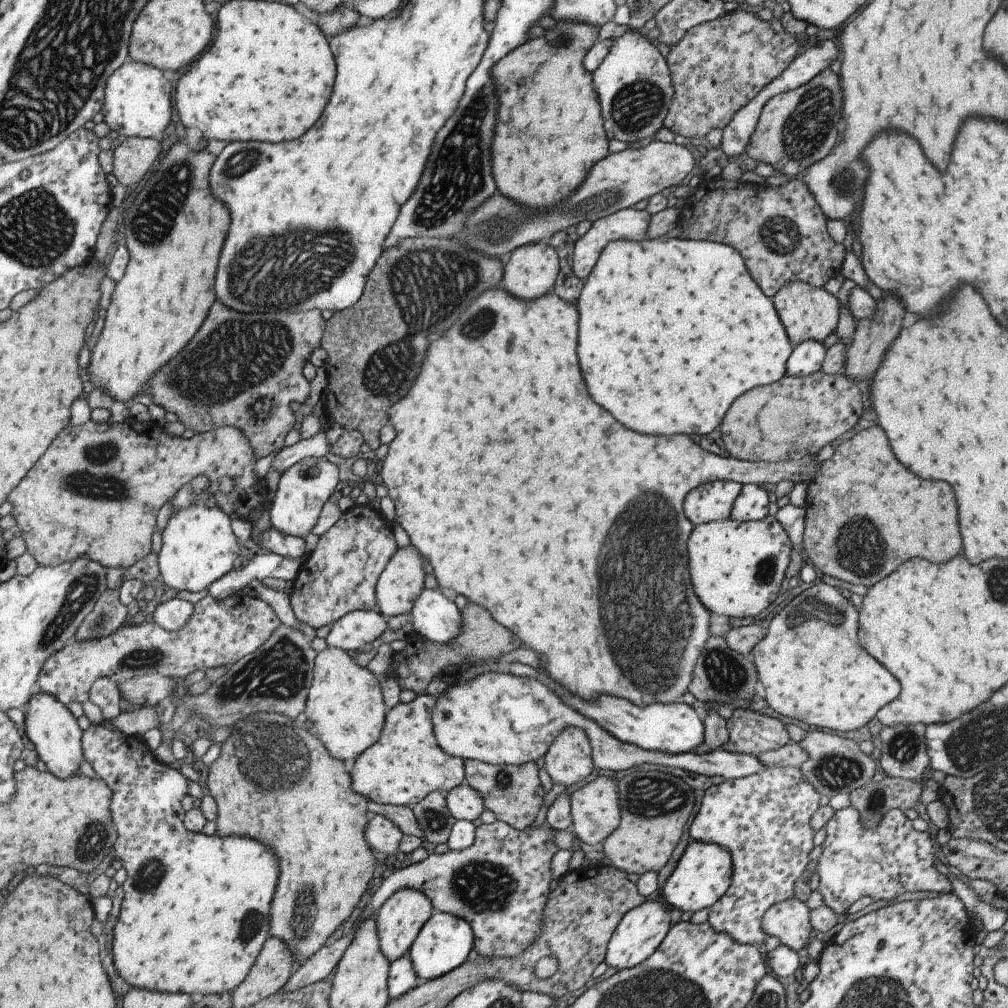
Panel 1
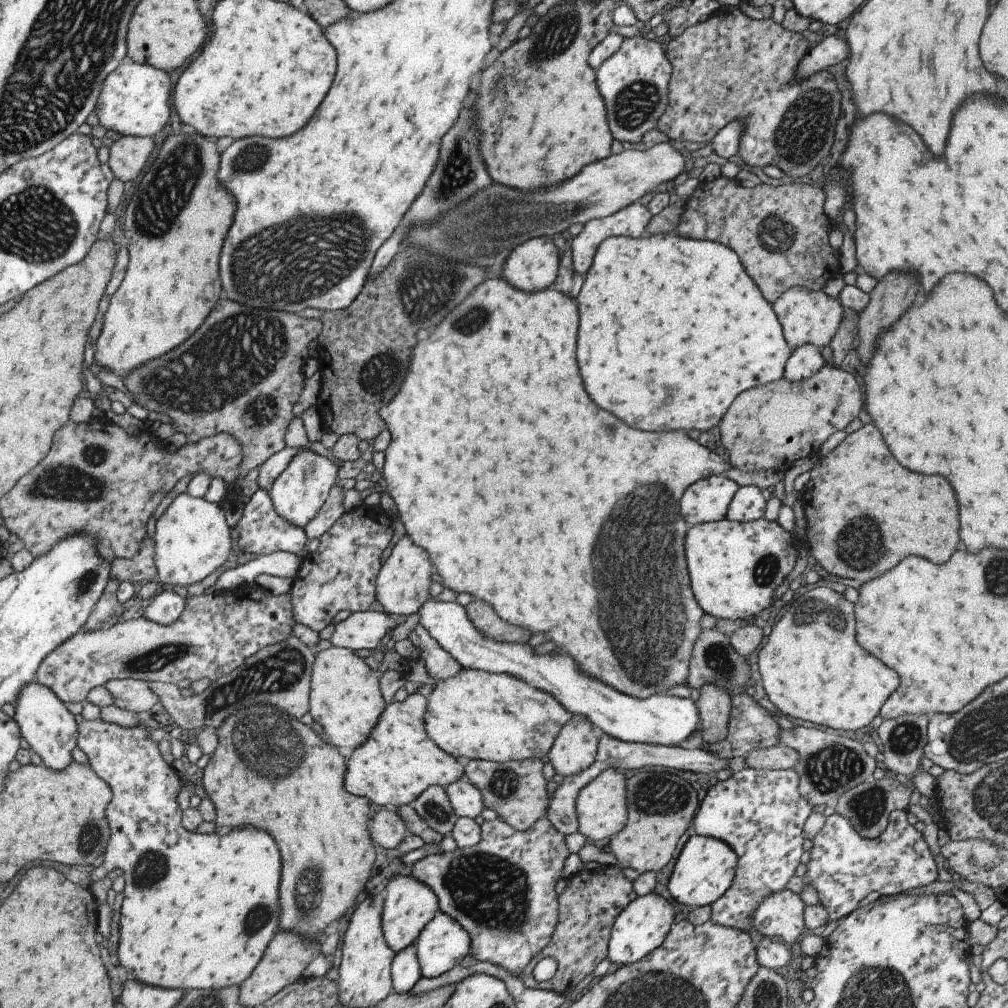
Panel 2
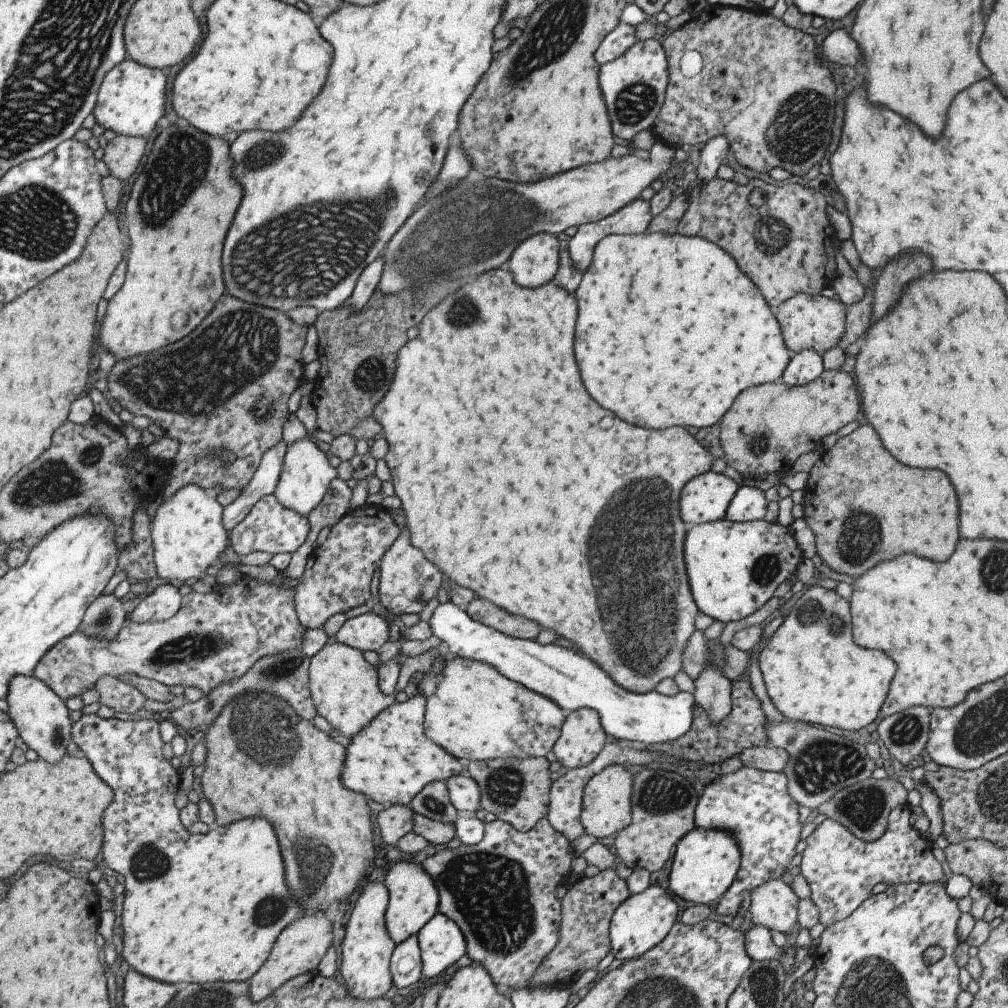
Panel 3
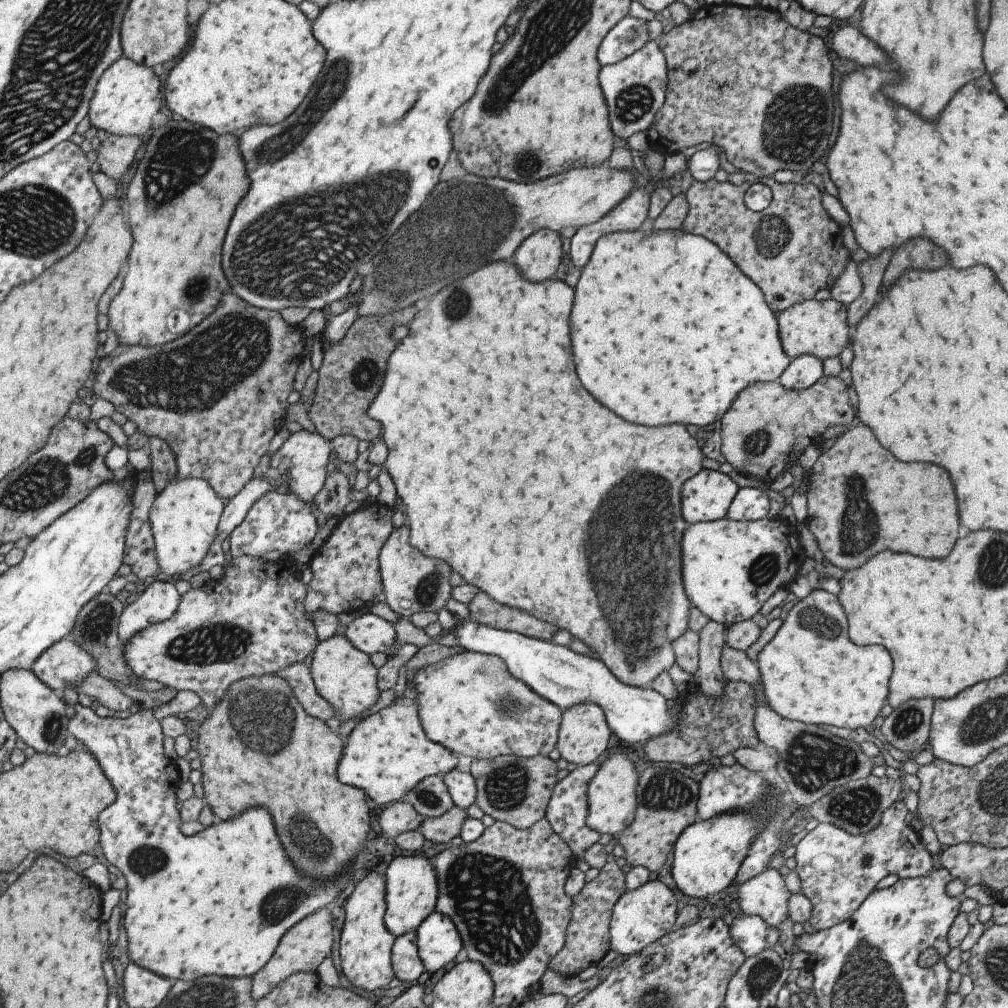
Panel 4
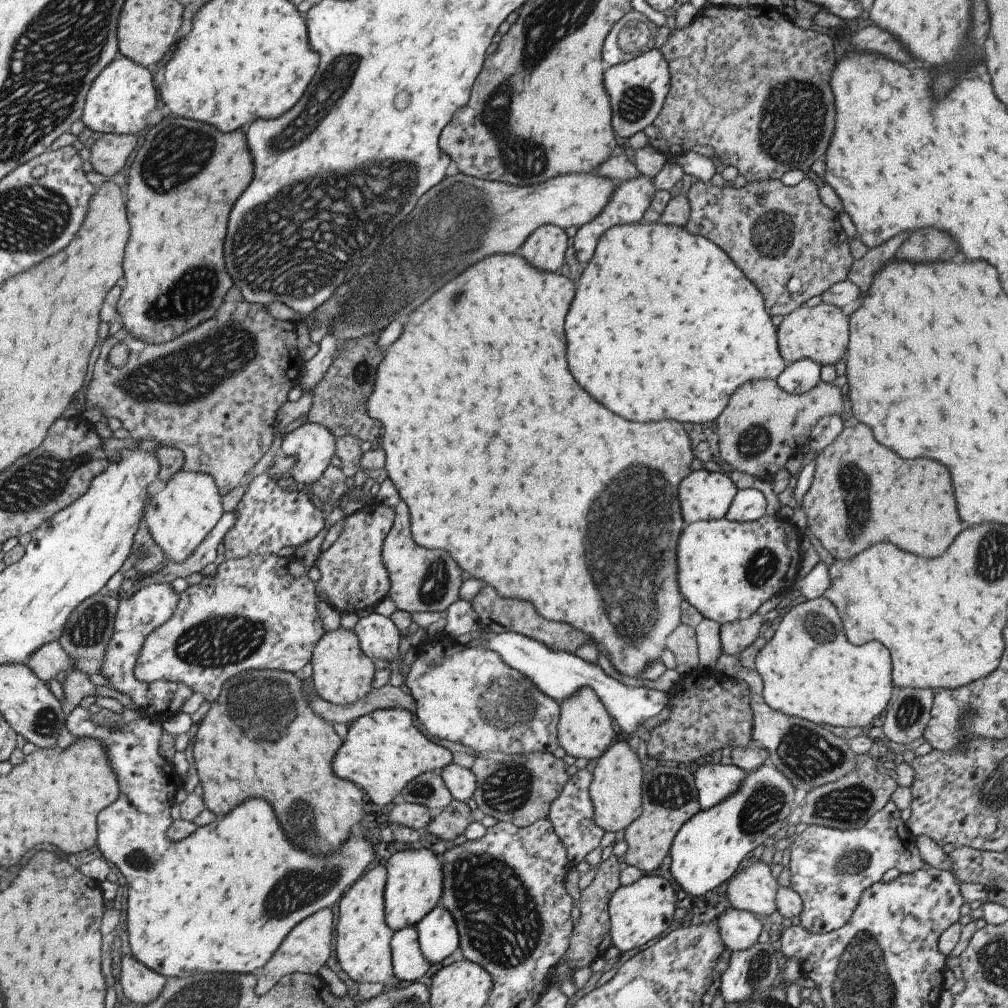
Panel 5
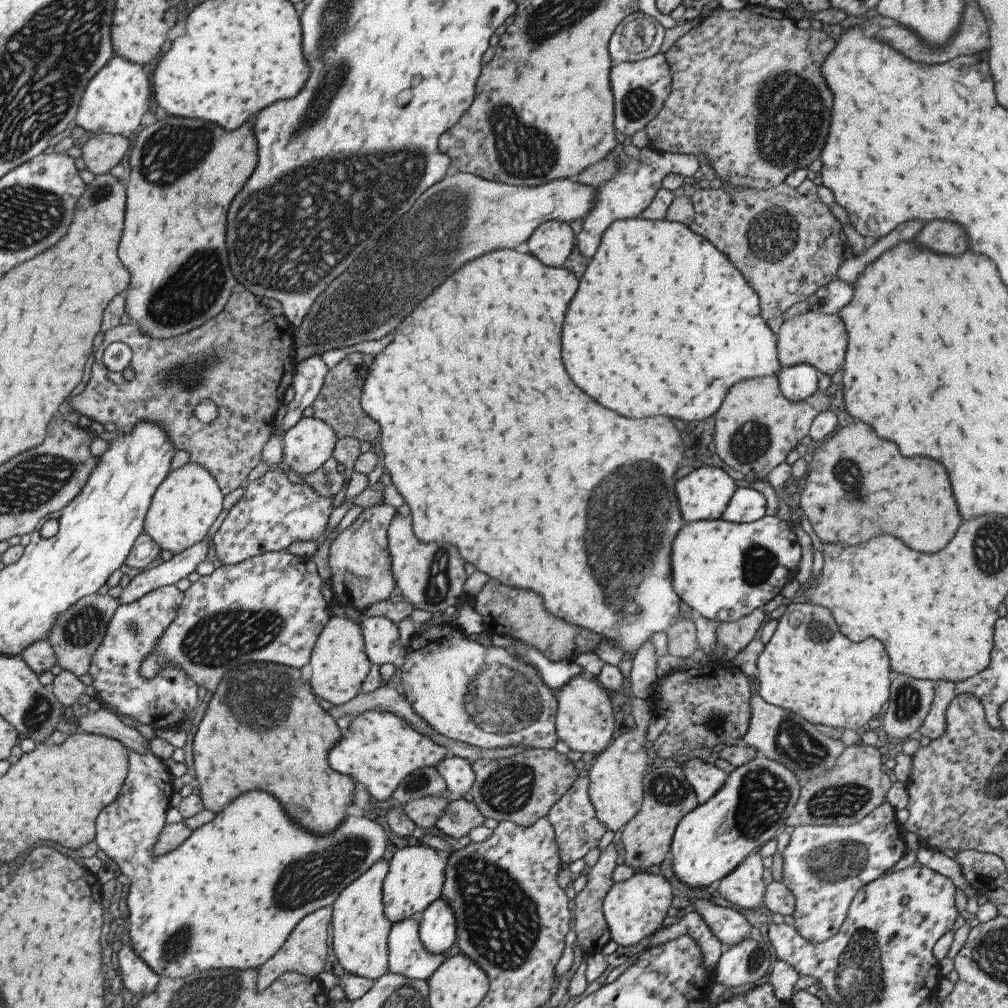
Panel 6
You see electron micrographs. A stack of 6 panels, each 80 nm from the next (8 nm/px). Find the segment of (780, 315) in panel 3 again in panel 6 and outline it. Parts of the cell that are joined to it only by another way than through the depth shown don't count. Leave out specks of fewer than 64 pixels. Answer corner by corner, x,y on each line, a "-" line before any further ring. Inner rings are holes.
806,311
799,316
793,316
781,323
776,337
776,353
780,366
806,364
812,366
819,375
834,375
842,370
844,354
847,344
844,324
837,313
824,315
813,311

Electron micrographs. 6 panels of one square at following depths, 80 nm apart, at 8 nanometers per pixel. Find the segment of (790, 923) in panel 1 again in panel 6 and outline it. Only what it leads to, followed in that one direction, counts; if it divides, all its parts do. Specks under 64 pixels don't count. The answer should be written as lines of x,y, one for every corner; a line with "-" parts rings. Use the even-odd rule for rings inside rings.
757,850
751,851
731,872
717,881
717,892
743,910
762,904
766,884
761,880
764,869

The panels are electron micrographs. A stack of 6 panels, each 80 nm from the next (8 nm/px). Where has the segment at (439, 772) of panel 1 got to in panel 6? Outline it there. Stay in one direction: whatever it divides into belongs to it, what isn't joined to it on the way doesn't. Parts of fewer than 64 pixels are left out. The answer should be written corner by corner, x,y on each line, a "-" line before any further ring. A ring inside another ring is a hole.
371,709
351,718
345,735
340,736
328,750
326,761
335,772
362,784
376,801
383,801
391,798
403,777
418,768
435,767
447,754
445,748
421,736
398,716

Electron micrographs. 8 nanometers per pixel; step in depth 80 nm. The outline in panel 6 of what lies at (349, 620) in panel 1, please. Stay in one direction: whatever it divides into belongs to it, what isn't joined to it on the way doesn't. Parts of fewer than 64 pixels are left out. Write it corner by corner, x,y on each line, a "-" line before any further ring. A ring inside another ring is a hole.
361,611
358,622
370,664
379,667
380,664
389,662
399,667
404,648
399,642
397,625
382,616
365,616

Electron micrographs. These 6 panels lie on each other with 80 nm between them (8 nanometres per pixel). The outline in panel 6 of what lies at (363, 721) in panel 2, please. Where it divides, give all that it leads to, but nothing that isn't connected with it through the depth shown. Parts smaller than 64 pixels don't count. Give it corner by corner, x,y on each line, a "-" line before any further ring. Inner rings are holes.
335,598
331,600
329,607
329,620
317,635
310,652
308,663
311,677
308,683
309,690
318,700
323,698
325,702
336,706
345,704
351,697
360,693
360,684
364,676
367,676
371,664
364,651
359,622
345,617
345,606
337,604

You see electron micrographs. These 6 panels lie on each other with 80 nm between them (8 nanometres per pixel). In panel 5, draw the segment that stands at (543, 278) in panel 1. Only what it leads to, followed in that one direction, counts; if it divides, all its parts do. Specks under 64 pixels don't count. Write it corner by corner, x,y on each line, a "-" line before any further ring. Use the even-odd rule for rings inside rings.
555,225
536,228
521,245
519,254
540,271
556,272
564,261
569,238

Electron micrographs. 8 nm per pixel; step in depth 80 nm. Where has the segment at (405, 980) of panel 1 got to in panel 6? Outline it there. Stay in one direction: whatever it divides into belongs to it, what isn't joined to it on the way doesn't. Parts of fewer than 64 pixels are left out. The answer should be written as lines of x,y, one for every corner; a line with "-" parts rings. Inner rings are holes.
418,917
390,923
386,938
388,971
426,981
445,960
447,951
430,953
418,937

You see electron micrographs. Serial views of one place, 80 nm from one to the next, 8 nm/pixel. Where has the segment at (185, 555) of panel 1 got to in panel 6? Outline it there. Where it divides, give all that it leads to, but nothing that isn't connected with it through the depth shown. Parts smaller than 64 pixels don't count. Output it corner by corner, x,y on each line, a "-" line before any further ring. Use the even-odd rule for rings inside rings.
188,460
183,466
174,468
155,493
146,516
145,532
155,539
161,549
175,555
185,551
207,534
209,526
221,512
219,489
214,477
201,465

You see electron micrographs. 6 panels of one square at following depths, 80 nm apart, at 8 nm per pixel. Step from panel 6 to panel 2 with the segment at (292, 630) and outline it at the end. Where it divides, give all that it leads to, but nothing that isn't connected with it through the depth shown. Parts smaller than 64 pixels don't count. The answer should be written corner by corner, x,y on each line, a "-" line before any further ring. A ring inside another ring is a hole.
251,583
249,588
237,588
233,592
225,592
225,594
211,593
188,596
184,598
184,607
181,614
170,625
162,625
140,616
138,619
121,621
104,631
79,631
77,635
72,636
69,640
66,640
65,643
58,646
49,656
47,656
39,667
36,680
45,686
48,686
51,690
54,690
55,694
57,694
63,702
80,702
83,704
86,702
87,695
90,694
91,690
98,686
104,686
104,684
108,683
111,679
163,681
164,683
174,685
179,680
190,680
190,682
195,682
195,680
201,680
201,678
207,678
207,680
211,681
221,679
222,676
234,671
237,667
241,667
242,663
251,655
254,655
259,649
284,641
288,636
293,636
292,623
294,620
292,618
290,600
291,595
289,592
284,595
273,595
269,591
262,589
259,585
254,583

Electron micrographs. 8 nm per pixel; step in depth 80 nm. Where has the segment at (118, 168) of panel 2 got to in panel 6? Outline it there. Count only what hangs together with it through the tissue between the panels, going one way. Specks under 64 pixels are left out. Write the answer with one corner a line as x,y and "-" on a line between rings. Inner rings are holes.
97,133
81,146
81,158
87,170
95,175
104,175
111,172
125,158
129,148
131,142
126,136

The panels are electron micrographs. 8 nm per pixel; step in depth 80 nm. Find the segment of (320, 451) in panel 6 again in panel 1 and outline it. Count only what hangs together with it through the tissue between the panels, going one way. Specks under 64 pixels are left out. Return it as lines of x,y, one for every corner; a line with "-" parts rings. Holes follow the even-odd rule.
305,457
274,477
267,503
270,524
284,535
305,537
337,484
337,472
337,467
325,457

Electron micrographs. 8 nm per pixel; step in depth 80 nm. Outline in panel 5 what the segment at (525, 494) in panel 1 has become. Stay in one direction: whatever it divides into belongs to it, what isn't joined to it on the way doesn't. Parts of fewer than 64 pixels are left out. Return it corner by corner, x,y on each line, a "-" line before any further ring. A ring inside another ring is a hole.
514,253
489,255
481,262
469,266
459,276
443,284
437,292
433,292
419,308
415,308
415,312
411,312
405,320
399,338
391,346
384,348
385,356
373,374
373,386
366,400
366,413
372,419
378,420
383,427
383,467
388,479
395,485
400,500
409,508
411,534
415,544
426,549
447,551
461,566
461,570
489,584
498,595
508,599
529,600
528,603
535,607
539,616
568,624
589,635
591,642
605,647
612,667
615,667
620,675
637,675
638,678
645,664
649,660
659,659
661,647
665,647
663,636
659,638
657,630
657,626
661,628
663,620
659,618
663,618
663,612
669,612
671,624
661,630
669,632
679,624
679,604
683,598
676,585
676,546
679,533
687,525
680,513
676,488
679,481
689,474
688,466
694,456
689,448
690,440
687,440
687,434
683,432
679,422
627,422
591,400
591,396
575,384
565,364
563,338
563,318
569,302
573,300
574,292
575,284
566,276
540,271
521,255
-
631,512
637,512
637,520
633,526
-
669,594
671,604
661,604

